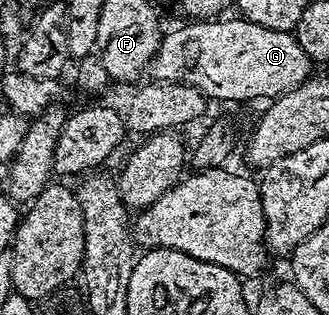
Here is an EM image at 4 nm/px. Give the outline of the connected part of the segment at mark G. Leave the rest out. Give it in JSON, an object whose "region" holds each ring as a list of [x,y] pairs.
{"region":[[[242,16],[227,19],[193,20],[170,33],[164,33],[151,63],[152,77],[156,81],[177,82],[194,87],[211,100],[241,102],[257,98],[272,100],[301,86],[312,75],[313,63],[290,31],[261,26]]]}

